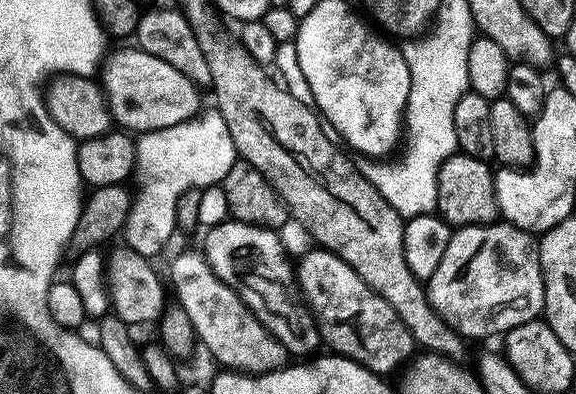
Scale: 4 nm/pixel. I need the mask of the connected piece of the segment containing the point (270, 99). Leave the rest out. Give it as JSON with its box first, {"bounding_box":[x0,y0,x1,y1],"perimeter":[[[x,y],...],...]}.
{"bounding_box":[197,34,466,365],"perimeter":[[[202,34],[202,36],[197,37],[202,45],[202,53],[206,53],[206,65],[210,65],[210,77],[212,78],[210,87],[211,90],[216,90],[216,103],[220,106],[217,107],[218,113],[226,121],[226,129],[230,129],[230,137],[234,137],[237,156],[239,156],[243,162],[254,165],[254,169],[258,169],[258,173],[262,173],[262,177],[266,177],[266,181],[270,181],[270,185],[274,185],[274,189],[283,197],[284,204],[288,207],[291,218],[293,220],[297,219],[297,221],[300,222],[318,242],[320,242],[317,244],[319,244],[323,250],[333,251],[339,259],[349,263],[349,265],[358,273],[358,277],[362,277],[362,281],[366,281],[368,288],[370,288],[378,297],[382,297],[382,301],[386,301],[390,305],[390,309],[394,309],[394,313],[398,313],[402,325],[406,325],[406,329],[410,329],[413,344],[420,346],[421,343],[421,345],[424,346],[422,348],[425,352],[434,355],[442,355],[445,359],[449,359],[453,363],[459,365],[463,364],[465,362],[463,360],[464,346],[466,346],[464,336],[459,335],[459,333],[455,331],[453,327],[451,327],[451,325],[434,310],[434,308],[432,308],[432,302],[428,299],[425,284],[410,271],[410,265],[406,263],[406,253],[404,252],[405,220],[380,195],[380,190],[373,185],[369,179],[364,178],[359,170],[355,171],[355,169],[352,168],[351,161],[348,160],[330,140],[328,140],[329,132],[326,130],[321,116],[317,114],[309,104],[298,101],[289,91],[285,91],[283,86],[276,84],[275,87],[275,85],[264,76],[265,68],[263,66],[257,65],[253,60],[249,59],[248,56],[244,54],[243,50],[237,49],[235,46],[233,46],[234,48],[227,47],[227,45],[220,40],[221,36],[219,34]]]}

